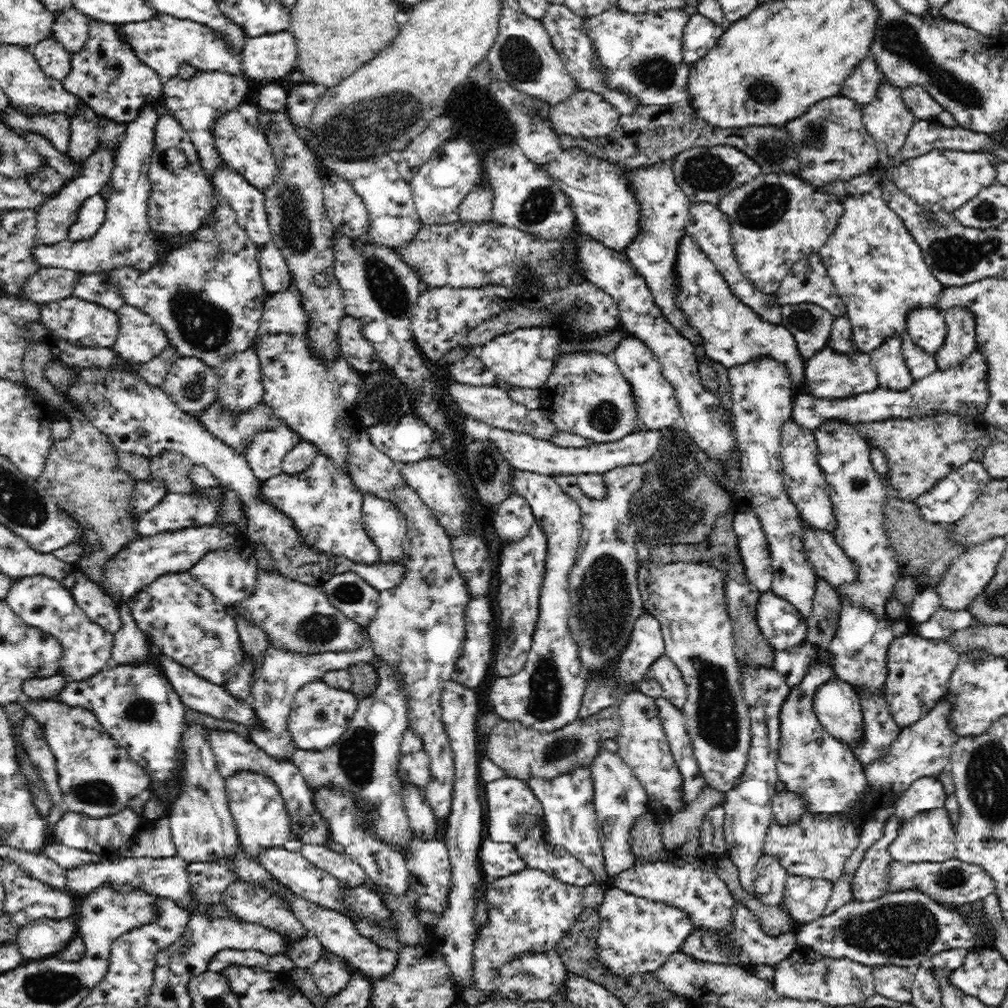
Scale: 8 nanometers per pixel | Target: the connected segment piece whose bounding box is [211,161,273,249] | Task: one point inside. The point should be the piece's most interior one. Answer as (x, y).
(247, 201)

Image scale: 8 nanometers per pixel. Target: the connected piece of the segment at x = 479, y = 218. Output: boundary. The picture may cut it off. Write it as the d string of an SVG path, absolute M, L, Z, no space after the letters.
M480 184L463 198L459 221L462 223L492 223L492 190Z

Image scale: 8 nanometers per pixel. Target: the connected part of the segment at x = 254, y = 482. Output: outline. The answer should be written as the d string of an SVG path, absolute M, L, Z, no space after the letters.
M80 367L76 370L81 374L72 386L74 399L82 403L82 407L86 409L86 417L116 443L120 452L150 458L164 451L178 451L187 456L194 465L204 465L216 475L220 485L237 494L237 500L240 500L247 518L245 540L255 546L263 544L269 552L268 556L276 563L277 570L282 571L288 578L320 587L337 574L352 571L380 592L396 588L404 580L406 568L400 562L352 562L343 555L318 551L314 545L310 545L302 531L294 525L295 521L291 516L288 516L287 512L277 510L275 504L262 495L263 480L256 477L246 455L207 430L206 425L199 422L196 416L185 413L160 387L141 381L138 373L130 374L120 369L114 373Z

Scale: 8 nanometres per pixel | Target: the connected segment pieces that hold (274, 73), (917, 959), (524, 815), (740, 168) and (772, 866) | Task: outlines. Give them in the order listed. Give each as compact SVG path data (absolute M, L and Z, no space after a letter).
M287 30L256 38L247 37L240 55L241 70L251 83L281 81L297 68L296 39Z
M889 892L880 899L873 899L868 902L864 899L852 899L838 907L832 914L816 917L813 921L802 923L794 931L799 949L809 947L820 953L822 956L830 958L849 958L854 962L871 966L873 968L882 965L894 965L915 969L919 965L930 968L931 956L936 953L947 951L948 949L966 949L971 952L979 952L986 948L983 939L984 920L986 914L983 912L982 900L971 903L969 913L964 913L962 909L952 909L952 907L941 906L934 899L920 892Z
M505 777L485 786L488 798L488 818L485 819L488 840L516 845L524 840L528 831L543 819L543 803L539 801L531 784Z
M712 145L708 147L694 147L683 150L673 156L674 164L671 168L679 187L687 194L692 203L710 202L718 205L719 202L740 185L759 177L760 165L754 159L740 151L739 147L728 145Z
M764 854L756 865L754 894L758 900L772 906L782 906L786 879L789 874L774 856Z

